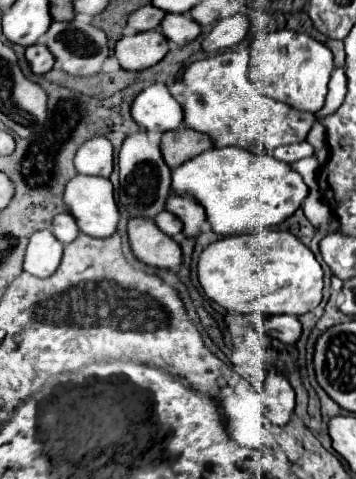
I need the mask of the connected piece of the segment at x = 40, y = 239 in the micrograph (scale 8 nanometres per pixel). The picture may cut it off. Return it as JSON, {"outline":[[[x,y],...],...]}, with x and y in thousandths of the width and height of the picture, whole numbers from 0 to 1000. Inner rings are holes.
{"outline":[[[140,480],[96,484],[67,530],[67,568],[107,580],[152,572],[174,539],[174,518],[180,509],[163,505]]]}

